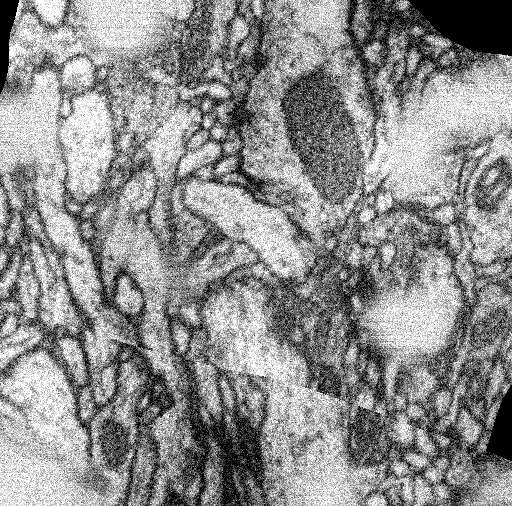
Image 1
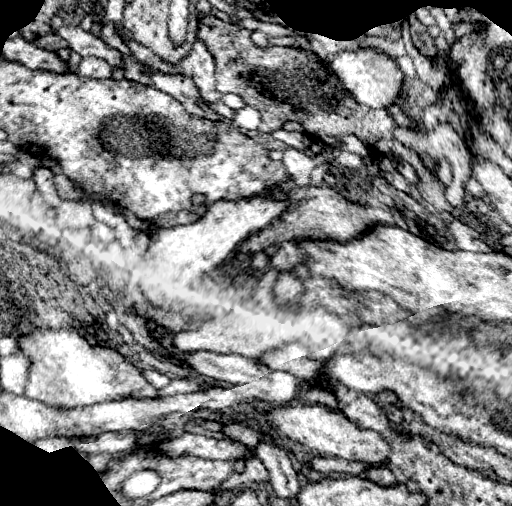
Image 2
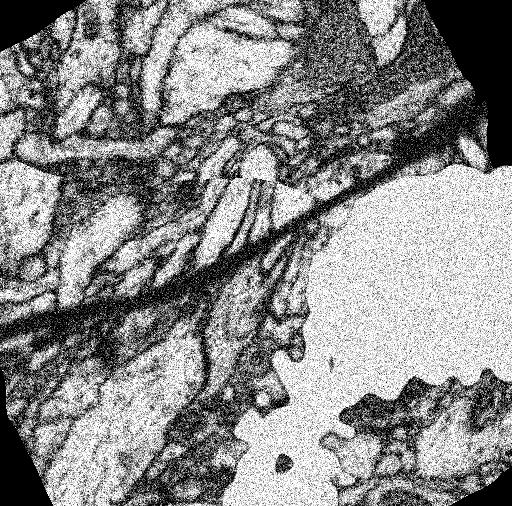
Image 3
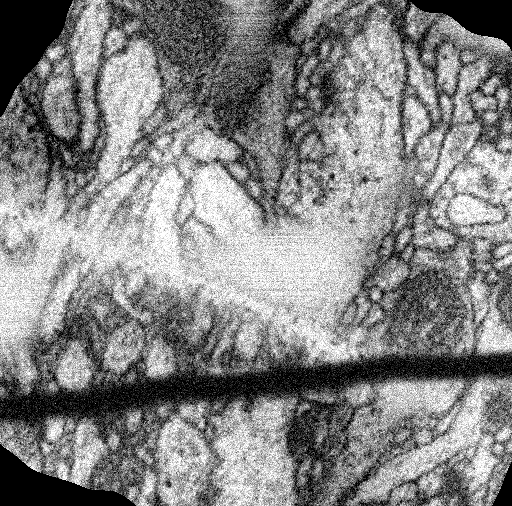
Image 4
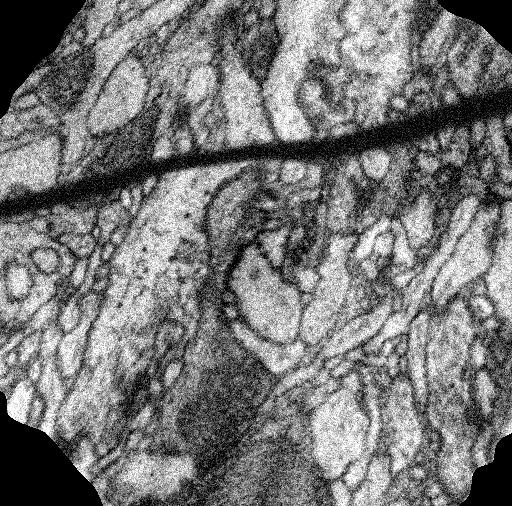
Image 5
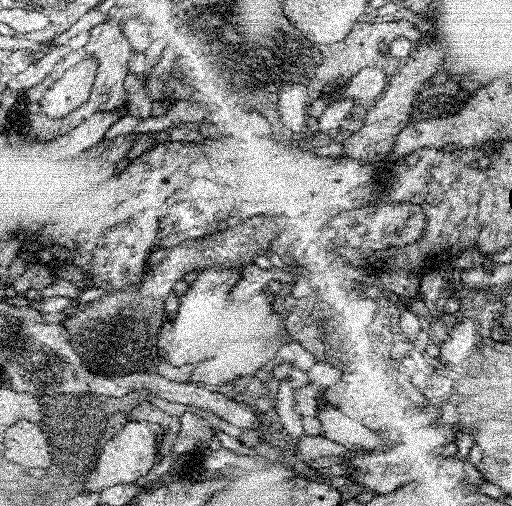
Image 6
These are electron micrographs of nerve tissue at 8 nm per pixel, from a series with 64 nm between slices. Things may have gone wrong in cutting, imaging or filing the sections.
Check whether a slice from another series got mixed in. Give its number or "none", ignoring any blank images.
none

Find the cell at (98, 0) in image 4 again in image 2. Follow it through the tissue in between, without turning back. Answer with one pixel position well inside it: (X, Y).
(22, 424)

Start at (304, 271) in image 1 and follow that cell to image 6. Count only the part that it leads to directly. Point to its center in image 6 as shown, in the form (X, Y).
(199, 329)

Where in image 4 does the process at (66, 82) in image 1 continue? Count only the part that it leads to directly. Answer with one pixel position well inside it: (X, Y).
(115, 40)

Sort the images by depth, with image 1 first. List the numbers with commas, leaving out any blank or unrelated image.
1, 2, 3, 4, 5, 6

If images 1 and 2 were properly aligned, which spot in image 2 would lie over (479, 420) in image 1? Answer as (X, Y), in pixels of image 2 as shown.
(434, 28)

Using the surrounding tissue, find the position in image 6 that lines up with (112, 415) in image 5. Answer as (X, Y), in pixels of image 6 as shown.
(33, 277)

